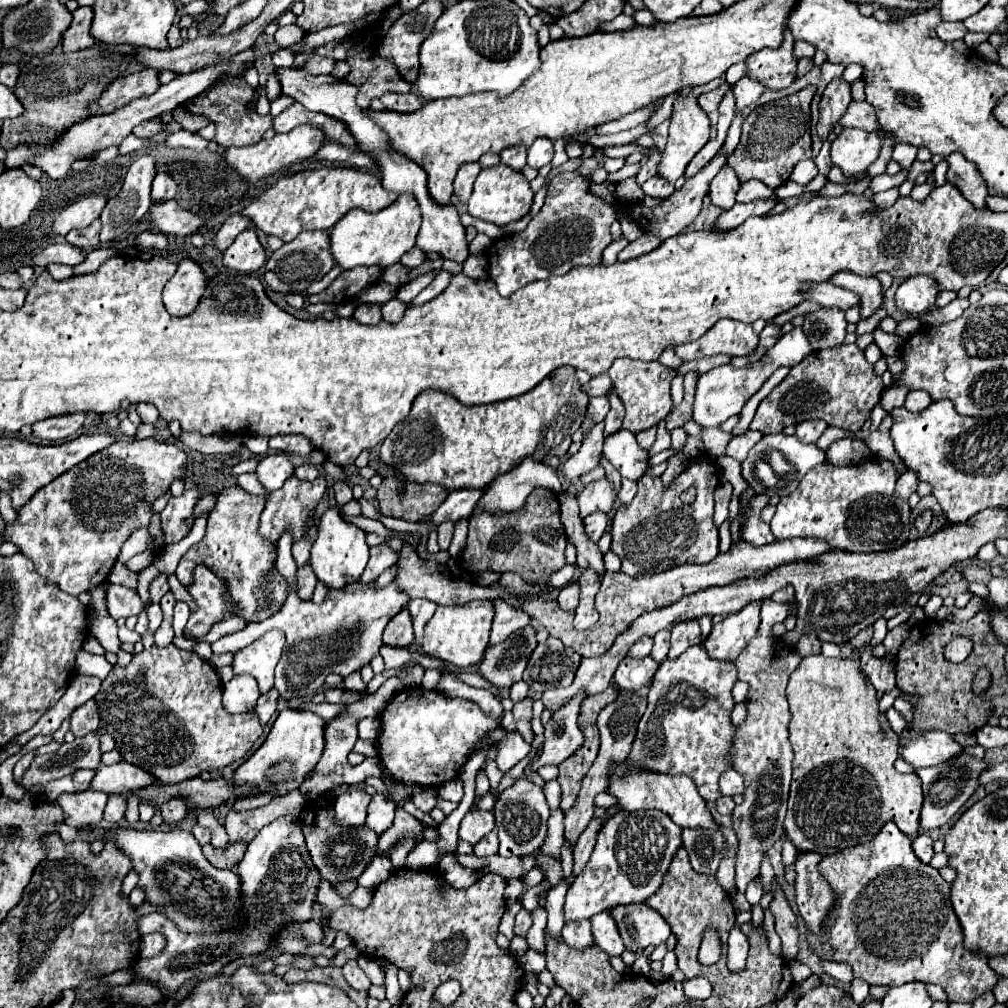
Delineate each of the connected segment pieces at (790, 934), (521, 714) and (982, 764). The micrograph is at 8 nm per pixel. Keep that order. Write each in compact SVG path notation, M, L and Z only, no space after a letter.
M774 884L774 900L770 904L770 910L774 912L776 932L782 940L782 956L784 956L784 960L792 962L792 960L796 960L796 956L800 952L800 948L798 948L798 922L796 922L796 914L790 910L778 884Z
M524 698L522 702L516 702L514 708L512 708L516 728L528 744L532 744L532 740L534 740L534 732L532 732L532 726L530 726L530 722L532 722L532 702L534 702L532 698Z
M962 750L962 758L954 758L954 762L946 762L946 766L930 766L916 770L918 778L922 780L922 790L924 790L924 806L922 806L922 830L932 830L944 826L962 806L964 802L974 794L974 790L980 786L978 784L978 774L988 770L986 760L978 760L966 750Z

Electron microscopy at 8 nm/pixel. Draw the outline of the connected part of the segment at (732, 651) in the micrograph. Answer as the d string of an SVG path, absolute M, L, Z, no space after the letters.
M750 602L736 614L714 624L704 648L714 660L736 660L760 626L760 602Z

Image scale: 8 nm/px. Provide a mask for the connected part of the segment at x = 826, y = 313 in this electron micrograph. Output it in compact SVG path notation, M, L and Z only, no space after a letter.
M820 308L804 318L802 330L814 350L838 346L844 342L844 336L846 336L844 310Z

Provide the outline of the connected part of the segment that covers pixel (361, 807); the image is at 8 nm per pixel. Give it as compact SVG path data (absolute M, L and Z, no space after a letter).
M350 788L348 792L340 794L334 802L336 822L344 828L348 826L362 826L366 820L366 808L370 804L370 796L364 790Z

